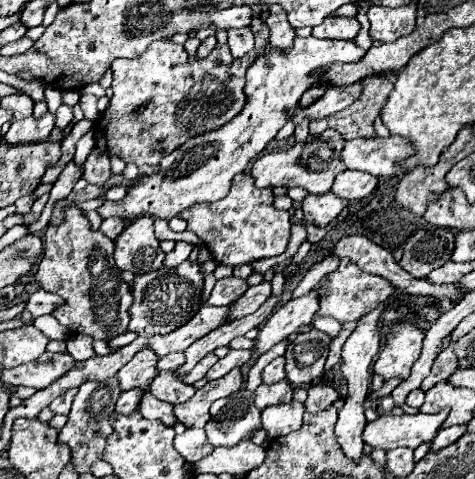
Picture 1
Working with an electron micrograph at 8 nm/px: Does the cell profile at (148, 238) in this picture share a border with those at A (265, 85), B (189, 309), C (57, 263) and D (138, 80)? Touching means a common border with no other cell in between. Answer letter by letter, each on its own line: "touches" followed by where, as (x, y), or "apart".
A: touches (143, 215)
B: touches (149, 271)
C: touches (112, 258)
D: apart

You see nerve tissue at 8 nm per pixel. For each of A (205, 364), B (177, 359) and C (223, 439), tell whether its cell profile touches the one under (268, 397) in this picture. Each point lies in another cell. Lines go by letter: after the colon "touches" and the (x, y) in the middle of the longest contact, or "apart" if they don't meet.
A: apart
B: apart
C: touches (255, 402)

